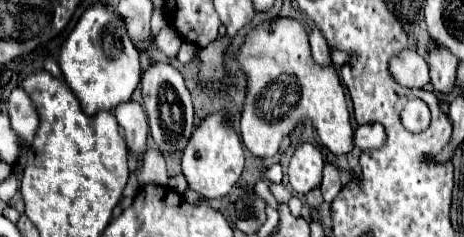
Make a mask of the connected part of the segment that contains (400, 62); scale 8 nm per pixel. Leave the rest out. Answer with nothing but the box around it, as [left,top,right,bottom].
[389,51,429,89]

